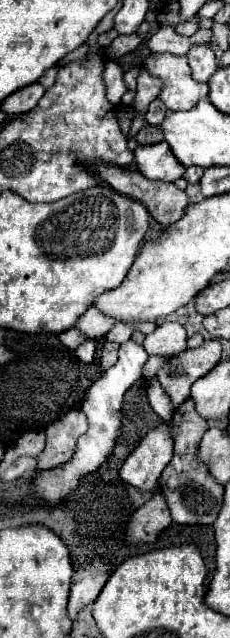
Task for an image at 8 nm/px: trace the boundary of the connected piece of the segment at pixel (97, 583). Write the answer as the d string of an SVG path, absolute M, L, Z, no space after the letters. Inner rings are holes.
M93 558L91 566L85 566L73 574L71 580L71 594L69 594L69 604L67 604L67 614L71 622L77 622L77 614L95 602L99 596L105 580L109 578L109 568L103 558Z

